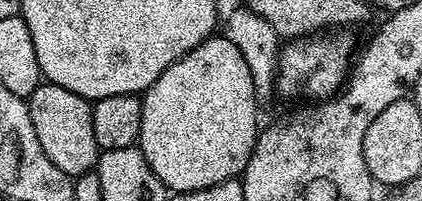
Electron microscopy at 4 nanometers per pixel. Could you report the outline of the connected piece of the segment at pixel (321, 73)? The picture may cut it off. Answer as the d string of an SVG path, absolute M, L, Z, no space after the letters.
M333 29L328 33L288 40L277 53L276 94L285 99L301 98L301 101L332 99L338 94L349 77L355 55L352 41L341 39L341 35L340 30Z

